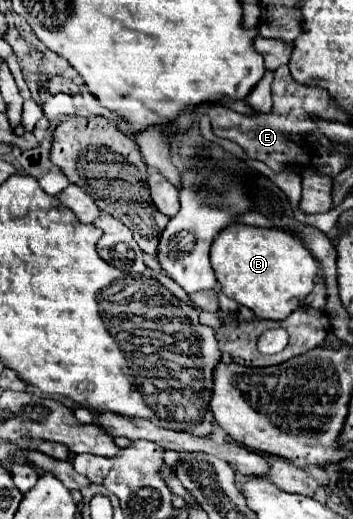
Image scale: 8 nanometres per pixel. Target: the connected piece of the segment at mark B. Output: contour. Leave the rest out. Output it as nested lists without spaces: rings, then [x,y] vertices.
[[[231,224],[219,232],[211,246],[211,264],[221,292],[249,308],[257,320],[285,320],[295,308],[303,306],[317,276],[317,260],[295,236],[245,224]]]

